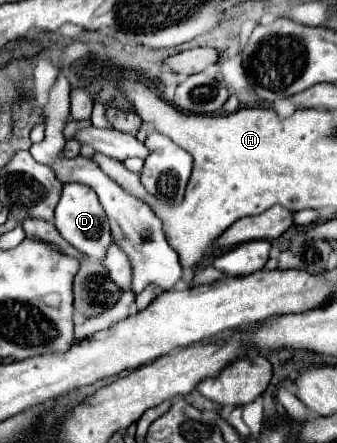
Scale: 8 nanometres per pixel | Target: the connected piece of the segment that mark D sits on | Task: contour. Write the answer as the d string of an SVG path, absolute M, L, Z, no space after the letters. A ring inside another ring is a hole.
M65 184L63 186L61 200L59 200L57 208L55 208L53 224L59 230L59 234L71 246L75 246L79 252L87 254L89 258L101 260L105 256L107 246L111 244L111 232L109 232L107 214L101 208L101 202L99 202L97 194L89 186L83 186L83 184Z

